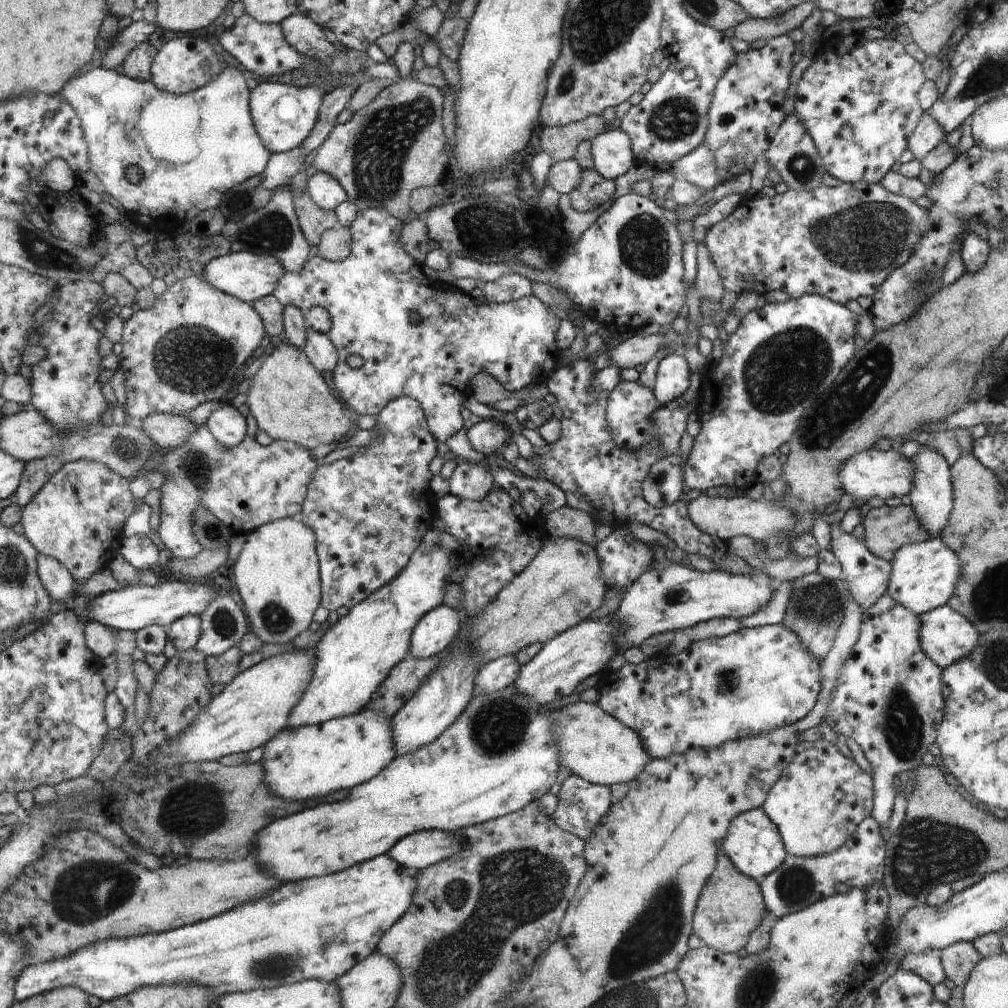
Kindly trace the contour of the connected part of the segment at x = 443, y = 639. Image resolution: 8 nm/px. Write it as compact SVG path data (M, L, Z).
M444 604L428 611L414 627L410 656L428 658L449 649L462 630L461 612Z

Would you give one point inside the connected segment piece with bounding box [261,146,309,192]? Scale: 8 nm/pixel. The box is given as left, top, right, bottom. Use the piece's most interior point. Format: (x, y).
(282, 166)

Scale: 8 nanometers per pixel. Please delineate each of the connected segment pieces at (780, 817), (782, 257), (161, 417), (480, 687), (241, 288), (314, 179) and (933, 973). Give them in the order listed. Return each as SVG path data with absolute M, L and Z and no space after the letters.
M826 739L798 742L798 758L786 766L782 782L770 789L762 808L776 824L790 855L815 857L836 852L872 810L872 778Z
M864 181L856 184L840 183L835 187L826 187L824 184L818 189L795 191L788 189L783 194L776 193L773 197L758 194L755 197L743 196L743 200L723 221L712 225L706 233L705 244L710 251L712 262L715 263L716 270L723 282L726 292L736 292L736 294L749 293L750 291L761 292L769 290L785 290L792 299L800 298L804 295L817 294L829 298L832 302L850 306L850 302L858 302L858 298L874 296L878 287L896 270L904 264L912 251L915 251L918 239L929 229L929 211L914 204L912 199L902 195L896 195L888 191L882 183L867 183Z
M152 413L140 420L138 428L144 431L161 451L181 445L197 425L181 415Z
M506 655L477 670L476 694L485 695L508 688L518 678L521 664L515 655Z
M231 250L228 254L210 261L203 275L217 289L252 304L262 297L274 294L274 290L276 290L278 282L283 278L285 272L283 264L276 257Z
M316 171L308 180L306 188L313 201L326 210L336 210L341 202L349 198L338 179L327 172Z
M936 949L924 954L906 953L900 960L900 968L917 974L932 986L942 983L947 977L942 966L941 950Z

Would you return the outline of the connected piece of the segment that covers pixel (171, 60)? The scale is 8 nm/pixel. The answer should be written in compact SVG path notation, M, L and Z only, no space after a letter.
M182 36L162 45L157 56L153 58L151 81L163 91L183 95L208 85L226 67L224 62L218 60L218 54L212 50L212 46L208 42L204 42L200 37Z

